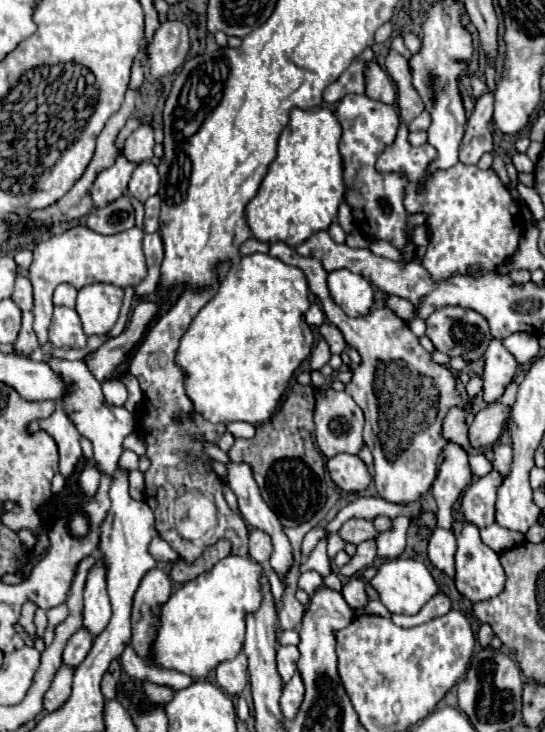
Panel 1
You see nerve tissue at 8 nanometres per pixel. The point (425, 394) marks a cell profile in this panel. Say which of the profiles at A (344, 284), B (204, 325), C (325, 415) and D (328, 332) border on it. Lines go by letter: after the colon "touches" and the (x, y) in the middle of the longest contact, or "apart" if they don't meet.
A: touches (338, 304)
B: touches (292, 265)
C: touches (362, 413)
D: touches (339, 330)

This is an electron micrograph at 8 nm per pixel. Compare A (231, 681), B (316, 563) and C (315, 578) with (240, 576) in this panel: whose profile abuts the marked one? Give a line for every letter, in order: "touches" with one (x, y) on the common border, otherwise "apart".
A: touches (226, 660)
B: apart
C: apart

